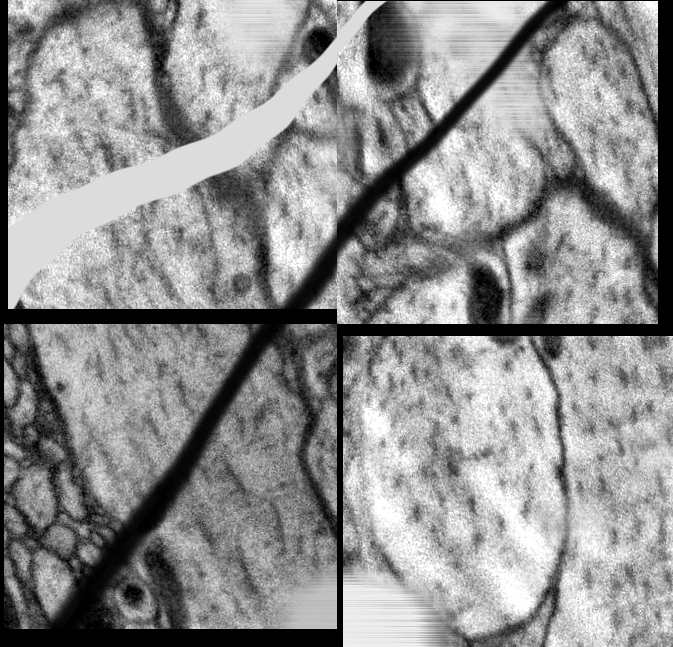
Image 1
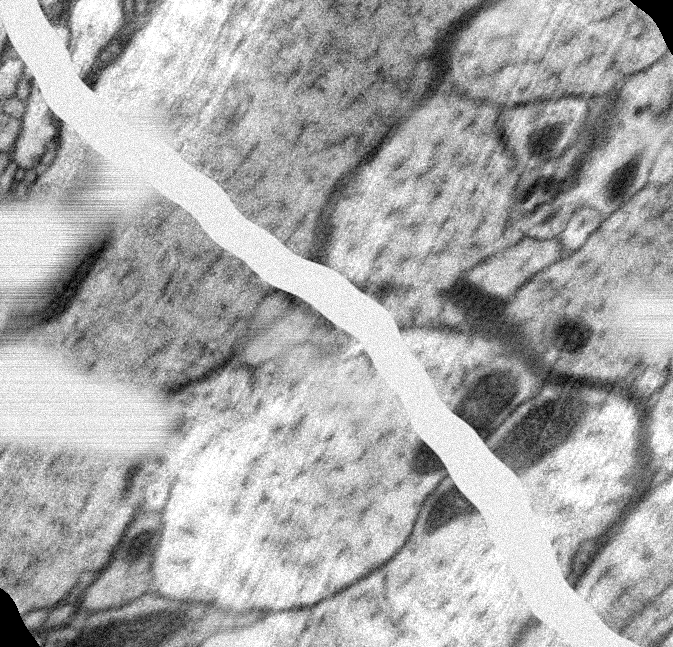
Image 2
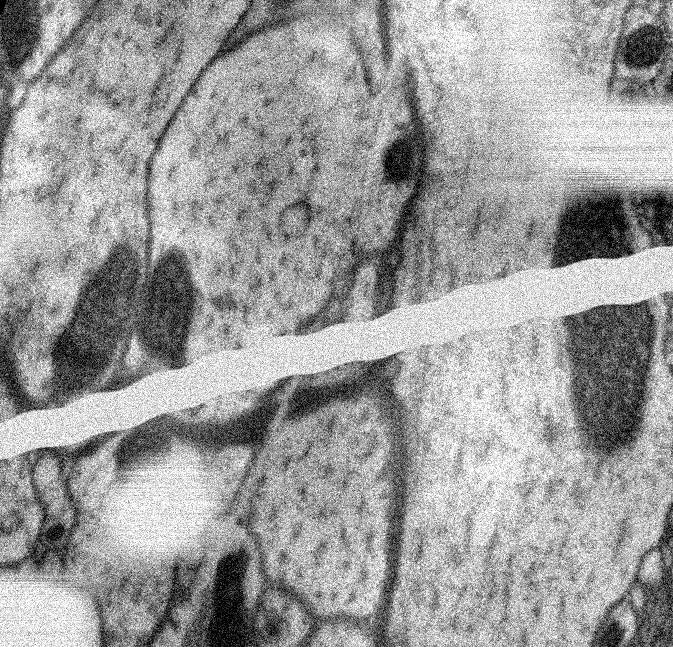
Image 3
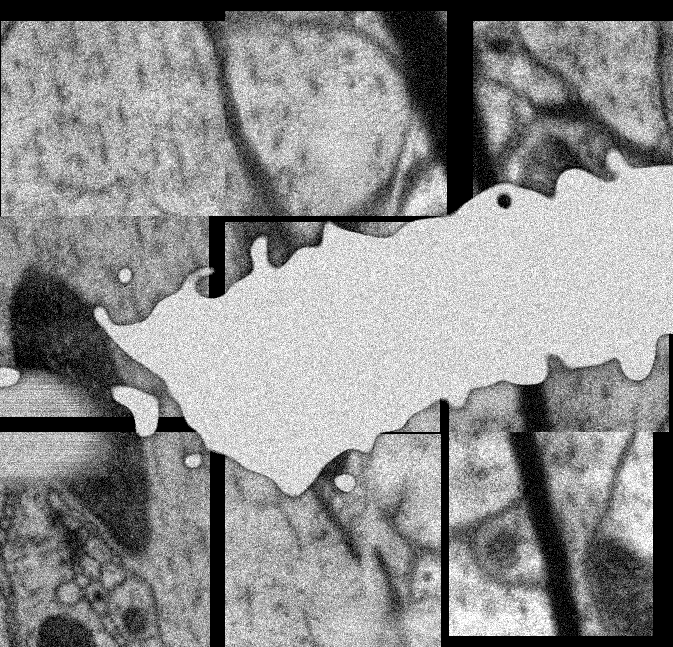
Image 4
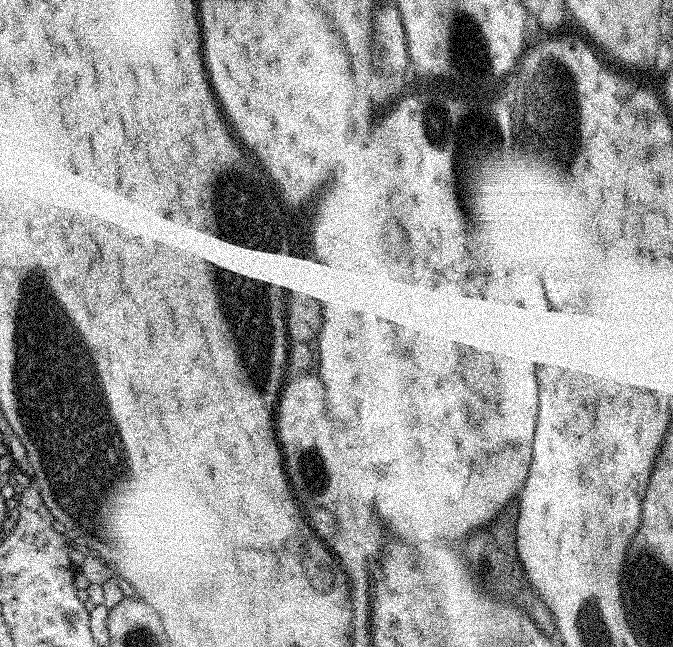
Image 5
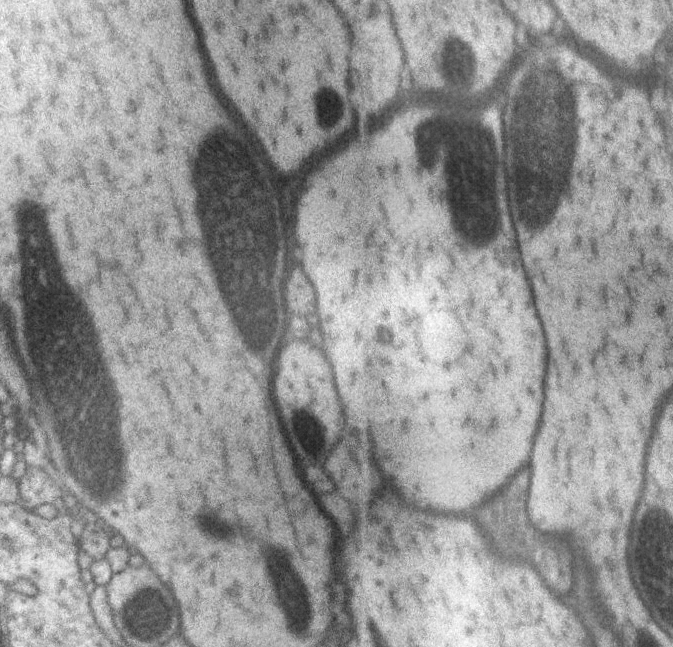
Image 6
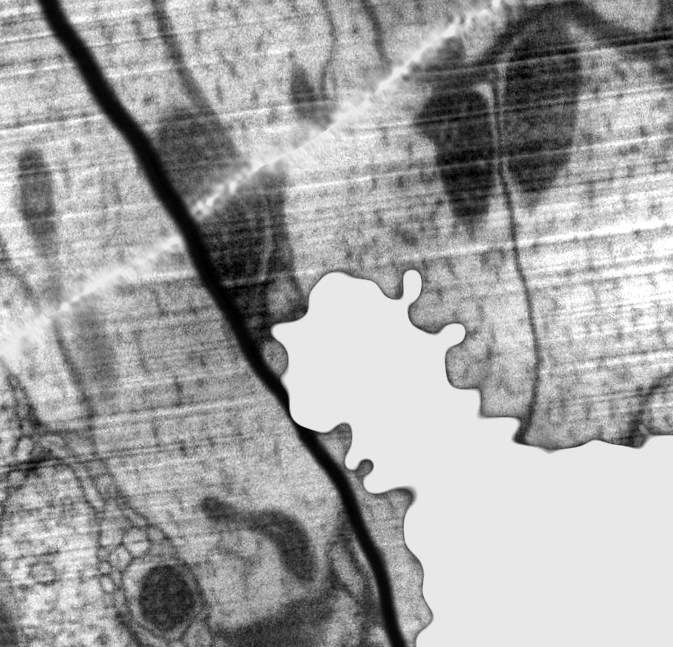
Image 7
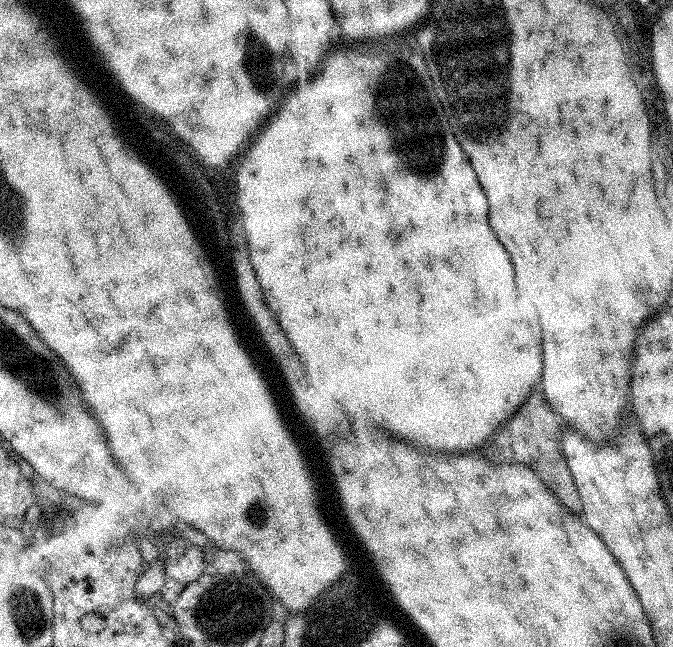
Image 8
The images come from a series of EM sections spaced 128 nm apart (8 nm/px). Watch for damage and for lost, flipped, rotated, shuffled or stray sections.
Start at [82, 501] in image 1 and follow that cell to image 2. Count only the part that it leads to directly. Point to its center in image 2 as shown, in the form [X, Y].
[94, 19]

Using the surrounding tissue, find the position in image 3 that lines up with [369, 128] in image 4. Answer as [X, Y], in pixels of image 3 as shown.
[277, 517]

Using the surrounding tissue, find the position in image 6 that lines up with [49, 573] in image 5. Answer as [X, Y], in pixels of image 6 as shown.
[50, 551]

